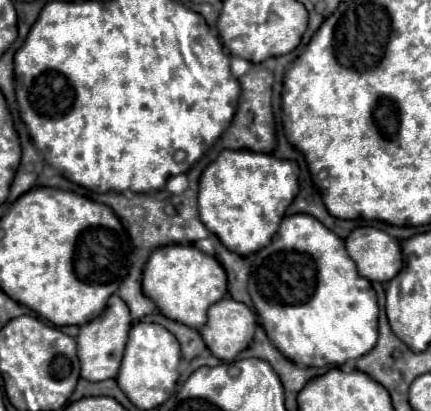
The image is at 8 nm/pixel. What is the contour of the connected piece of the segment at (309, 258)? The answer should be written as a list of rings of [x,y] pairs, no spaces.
[[[298,213],[284,217],[270,245],[254,255],[248,293],[268,339],[294,363],[304,363],[308,367],[340,367],[348,359],[366,355],[378,341],[378,303],[370,281],[358,275],[356,263],[344,249],[344,241],[312,215]]]

